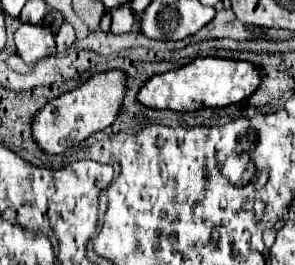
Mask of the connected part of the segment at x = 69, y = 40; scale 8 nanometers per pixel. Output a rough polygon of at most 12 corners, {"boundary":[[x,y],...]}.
{"boundary":[[63,23],[55,35],[57,53],[69,49],[75,41],[73,27]]}

